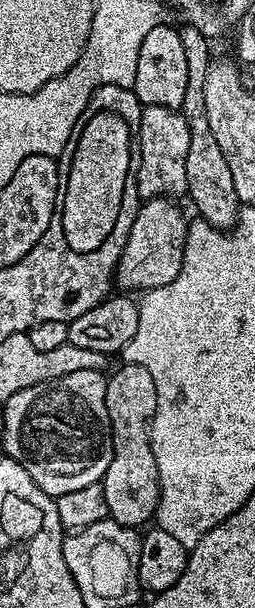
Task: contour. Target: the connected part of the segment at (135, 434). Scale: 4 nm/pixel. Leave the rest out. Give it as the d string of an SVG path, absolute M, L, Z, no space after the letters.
M123 363L112 375L107 377L105 388L105 405L108 409L110 432L113 434L113 458L105 472L102 485L105 494L107 513L111 519L126 528L140 528L157 513L159 498L159 471L156 470L156 458L152 454L150 440L150 420L156 410L156 388L152 374L144 366Z

